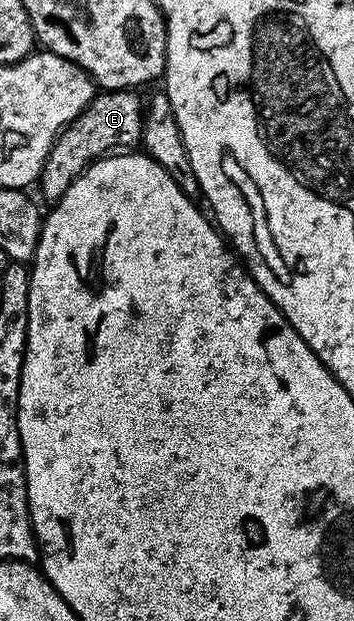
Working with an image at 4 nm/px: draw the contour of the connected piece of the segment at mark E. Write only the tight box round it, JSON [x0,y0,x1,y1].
[39,89,145,204]

